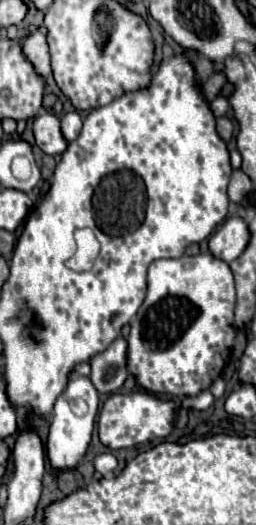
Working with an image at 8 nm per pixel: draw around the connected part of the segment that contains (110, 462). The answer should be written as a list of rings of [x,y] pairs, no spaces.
[[[100,454],[100,456],[96,456],[94,466],[102,476],[108,476],[116,468],[116,458],[112,454]]]

